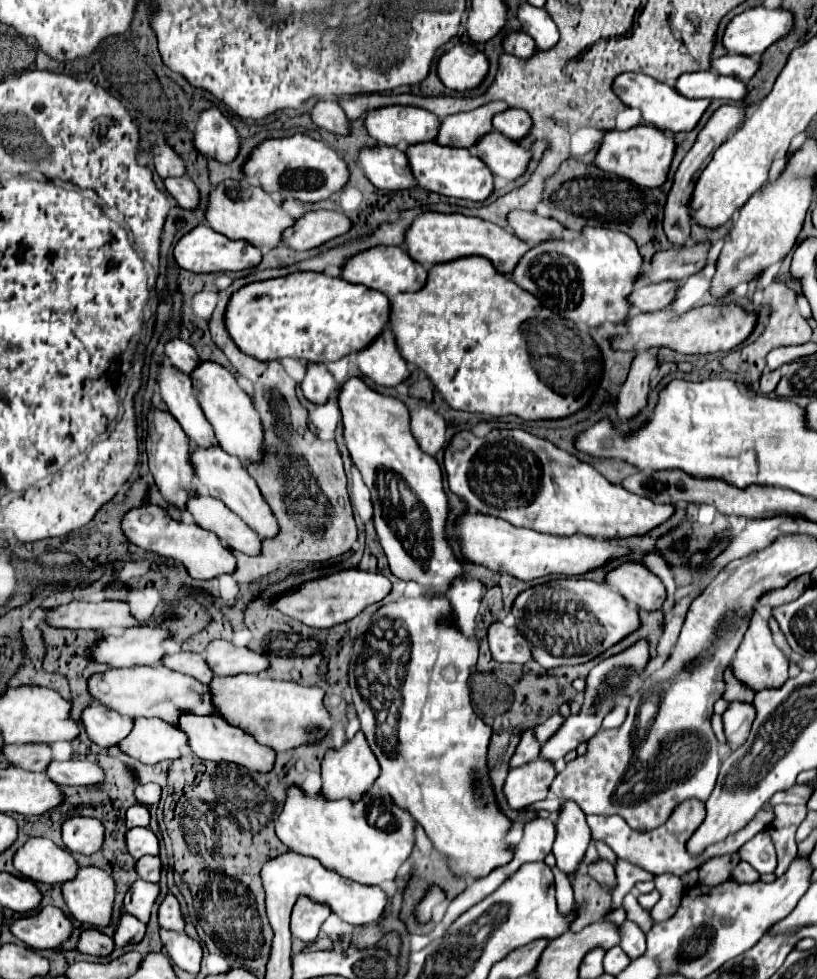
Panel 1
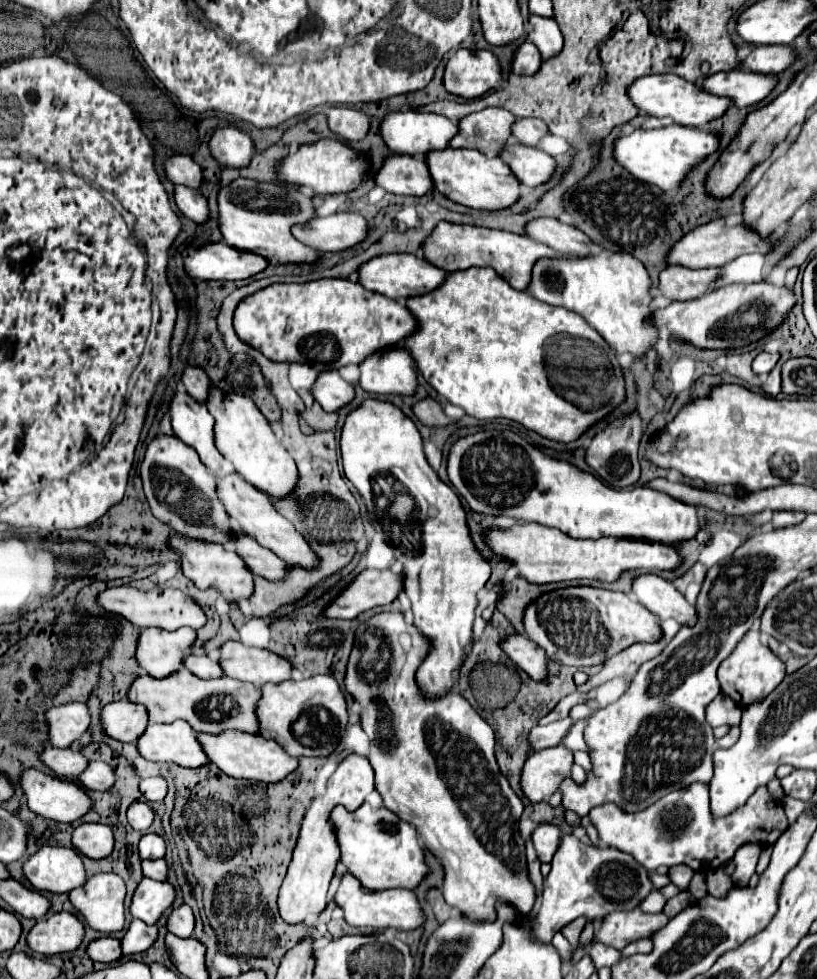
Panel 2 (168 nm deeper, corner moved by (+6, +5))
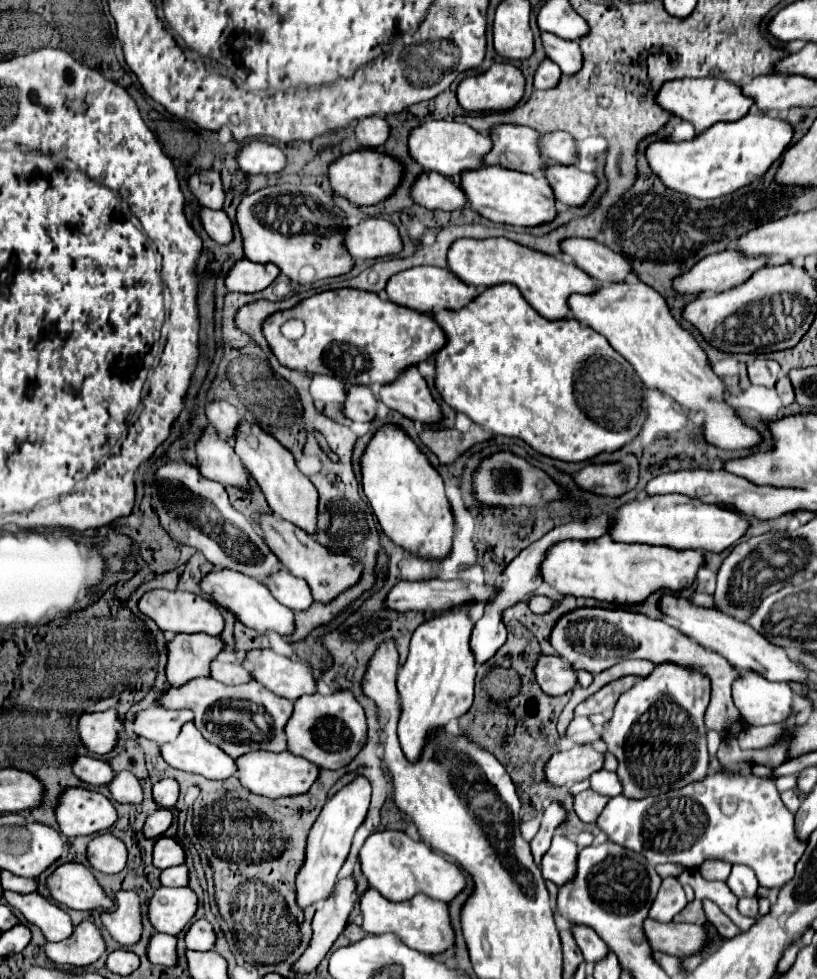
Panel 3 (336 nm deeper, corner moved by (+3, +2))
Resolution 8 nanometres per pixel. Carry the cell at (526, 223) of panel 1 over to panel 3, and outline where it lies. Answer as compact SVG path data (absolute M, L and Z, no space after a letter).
M568 238L562 242L562 250L574 260L576 266L580 266L586 274L590 274L600 286L624 282L628 274L634 274L630 262L626 262L620 254L612 252L608 246L596 240Z

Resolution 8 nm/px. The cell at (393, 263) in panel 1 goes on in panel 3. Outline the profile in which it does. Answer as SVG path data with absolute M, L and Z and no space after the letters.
M420 266L420 268L410 268L404 270L396 276L392 276L392 280L386 286L386 294L390 296L390 300L394 304L424 312L424 314L434 314L440 308L446 310L458 310L462 306L468 306L476 296L478 296L478 288L464 284L458 276L452 276L452 272L448 268L436 268L436 266Z

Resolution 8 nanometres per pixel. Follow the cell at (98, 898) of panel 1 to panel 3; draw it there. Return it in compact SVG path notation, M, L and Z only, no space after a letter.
M118 892L116 908L102 912L102 924L122 946L134 946L142 936L142 910L136 892Z

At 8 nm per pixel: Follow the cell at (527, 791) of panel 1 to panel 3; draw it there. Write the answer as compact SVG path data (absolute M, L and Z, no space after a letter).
M592 744L574 746L554 754L546 764L546 778L550 784L566 786L590 778L590 774L602 770L604 752L596 750Z

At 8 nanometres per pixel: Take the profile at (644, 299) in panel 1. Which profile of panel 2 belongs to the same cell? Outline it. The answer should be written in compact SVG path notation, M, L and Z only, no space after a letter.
M669 265L661 271L655 289L671 301L687 301L705 293L717 273L719 269L685 269L681 265Z

